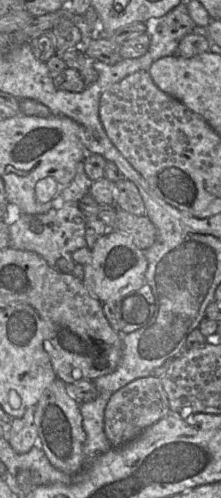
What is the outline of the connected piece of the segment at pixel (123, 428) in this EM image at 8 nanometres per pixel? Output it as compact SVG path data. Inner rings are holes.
M150 375L135 379L110 397L104 414L105 435L112 447L121 447L136 439L170 411L169 401L159 377Z

